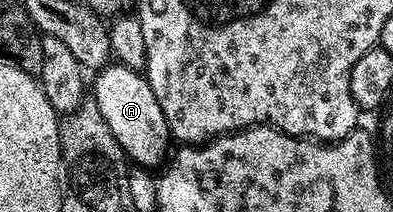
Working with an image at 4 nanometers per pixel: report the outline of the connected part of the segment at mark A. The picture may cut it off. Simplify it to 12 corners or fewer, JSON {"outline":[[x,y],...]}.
{"outline":[[112,62],[93,103],[128,161],[169,156],[161,102],[142,71]]}

